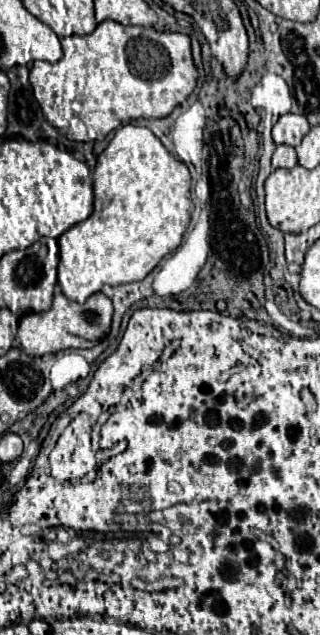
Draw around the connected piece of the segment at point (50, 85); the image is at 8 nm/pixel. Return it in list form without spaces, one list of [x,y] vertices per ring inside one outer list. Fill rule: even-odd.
[[[104,20],[92,34],[62,38],[64,56],[60,62],[34,62],[30,84],[44,118],[62,136],[76,142],[104,140],[108,132],[136,118],[166,118],[180,106],[196,88],[198,70],[192,60],[190,38],[180,32],[158,32],[144,26],[124,26],[114,20]]]

